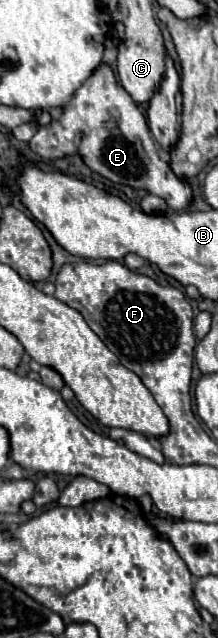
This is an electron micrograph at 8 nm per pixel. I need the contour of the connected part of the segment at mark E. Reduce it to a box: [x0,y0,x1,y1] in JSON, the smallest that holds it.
[30,65,192,211]

